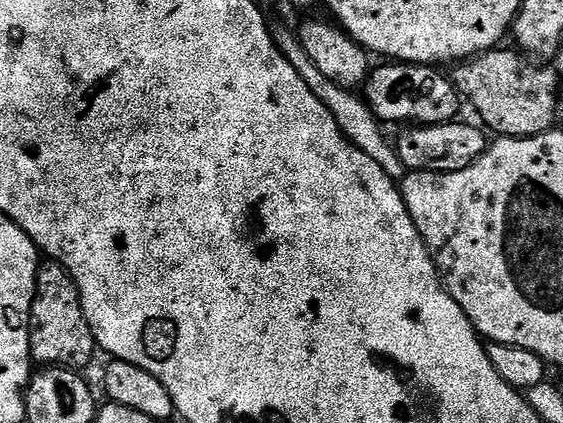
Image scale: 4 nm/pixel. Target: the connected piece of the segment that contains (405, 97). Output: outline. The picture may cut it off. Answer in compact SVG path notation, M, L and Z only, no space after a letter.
M388 61L379 64L372 69L371 75L367 77L366 85L362 87L361 94L365 99L367 107L375 113L380 123L407 122L403 124L418 124L421 126L436 126L439 122L449 122L456 117L461 103L460 91L455 89L454 82L442 69L433 66L418 66L416 62Z

